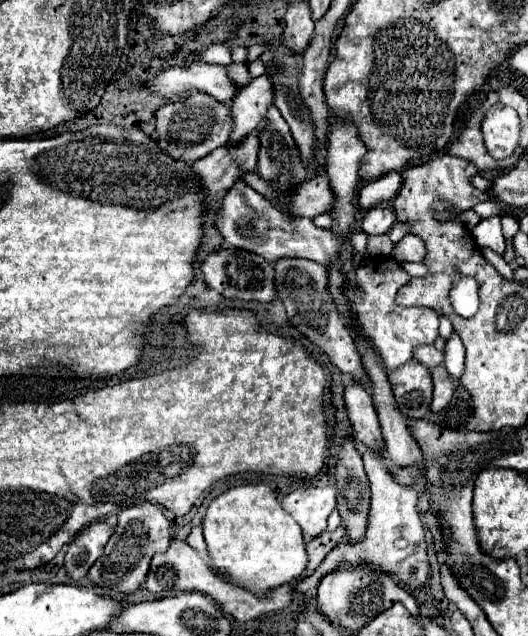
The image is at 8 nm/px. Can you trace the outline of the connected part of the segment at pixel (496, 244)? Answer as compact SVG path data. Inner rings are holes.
M500 216L480 220L480 224L472 230L472 236L480 248L492 248L498 256L504 258L506 244L504 244L504 236L502 236Z

